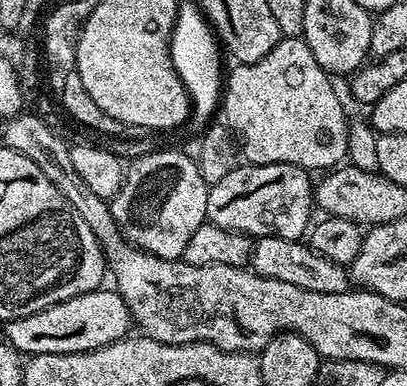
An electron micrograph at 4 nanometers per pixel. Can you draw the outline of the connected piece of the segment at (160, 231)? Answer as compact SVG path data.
M150 152L142 156L134 165L127 167L124 172L122 188L109 201L112 218L118 223L122 235L130 243L146 252L156 254L160 258L177 260L182 257L188 246L188 238L196 234L201 224L207 223L206 207L210 185L200 174L195 157L185 156L182 152Z

